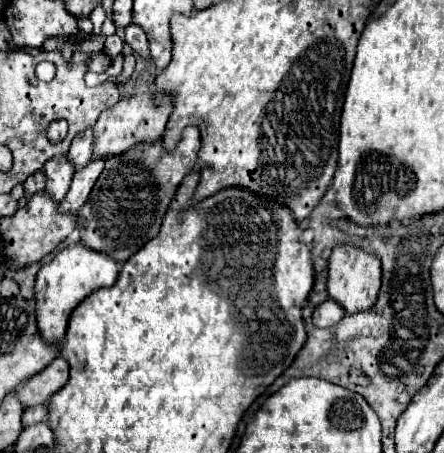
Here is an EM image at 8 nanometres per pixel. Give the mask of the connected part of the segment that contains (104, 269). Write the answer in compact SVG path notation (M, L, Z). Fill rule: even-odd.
M69 243L53 261L45 263L35 281L35 311L37 311L37 329L41 331L45 343L61 343L67 331L71 311L93 291L101 287L111 287L119 275L119 263L107 255L89 251L81 243Z

